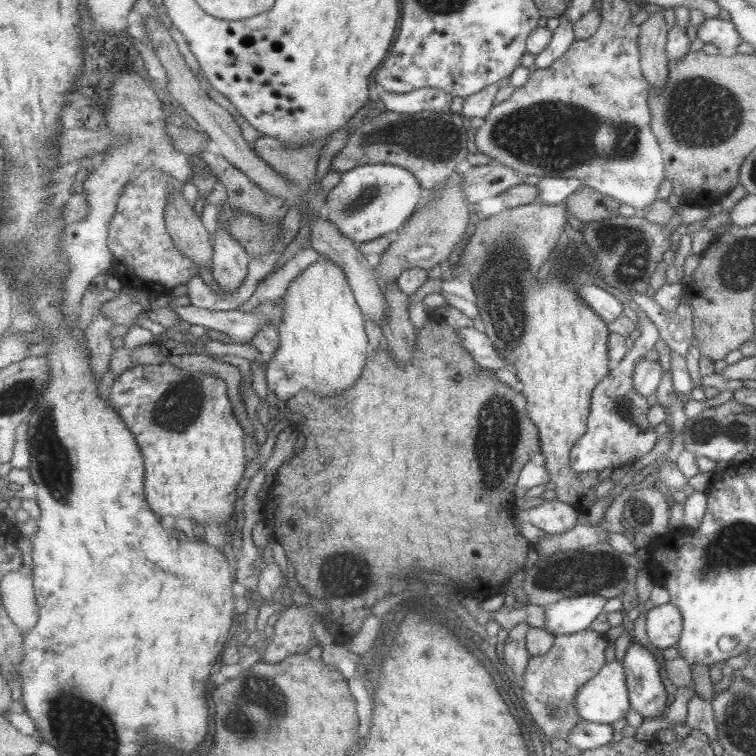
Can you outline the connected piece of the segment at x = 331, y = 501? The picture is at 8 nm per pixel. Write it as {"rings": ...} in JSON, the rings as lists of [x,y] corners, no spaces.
{"rings":[[[430,314],[425,326],[422,326],[420,331],[415,332],[415,350],[412,353],[411,360],[408,360],[407,365],[398,366],[394,361],[394,358],[390,355],[388,350],[385,349],[384,345],[381,346],[380,350],[373,351],[371,356],[368,356],[366,367],[364,368],[364,376],[360,376],[360,378],[353,384],[353,387],[347,388],[347,391],[339,394],[337,398],[329,398],[329,397],[317,397],[315,393],[311,393],[311,391],[302,391],[298,396],[295,396],[291,401],[286,403],[287,408],[293,413],[300,413],[305,416],[305,420],[303,421],[303,425],[294,426],[299,432],[303,433],[305,436],[304,448],[300,455],[294,456],[290,461],[284,461],[282,465],[277,469],[275,473],[274,483],[272,484],[272,489],[270,490],[269,500],[265,497],[261,499],[263,503],[263,518],[269,522],[269,520],[273,520],[273,522],[269,522],[269,524],[273,524],[275,526],[275,541],[279,542],[283,548],[285,549],[285,556],[287,557],[287,563],[292,565],[295,568],[295,582],[294,584],[300,584],[305,588],[305,592],[313,598],[318,598],[320,600],[325,600],[328,602],[328,609],[321,614],[322,620],[324,620],[324,625],[326,629],[331,633],[331,636],[335,643],[341,645],[345,645],[353,636],[357,634],[359,628],[361,628],[361,622],[365,620],[366,616],[371,614],[373,604],[377,602],[377,600],[381,600],[383,596],[387,596],[389,594],[389,590],[391,590],[391,586],[395,584],[395,582],[399,582],[399,580],[403,580],[403,582],[423,582],[427,583],[427,580],[424,581],[421,578],[405,578],[407,576],[407,572],[409,570],[419,570],[422,572],[430,572],[435,574],[442,574],[443,576],[447,576],[452,584],[456,584],[457,586],[461,586],[463,590],[463,594],[465,596],[471,596],[471,598],[476,598],[477,601],[482,601],[487,598],[489,595],[493,595],[494,593],[499,593],[506,586],[507,579],[510,575],[513,575],[522,564],[526,562],[526,552],[531,547],[528,541],[518,533],[516,527],[514,527],[514,503],[517,498],[514,496],[514,484],[516,483],[519,471],[521,467],[529,461],[529,457],[540,452],[540,446],[538,441],[538,430],[537,427],[531,422],[531,419],[528,417],[526,411],[526,399],[523,395],[520,394],[517,388],[512,389],[505,384],[497,381],[497,379],[493,376],[493,370],[483,368],[479,364],[477,364],[468,352],[465,352],[458,345],[458,337],[457,330],[453,330],[453,328],[447,326],[445,322],[441,318],[433,316]]]}

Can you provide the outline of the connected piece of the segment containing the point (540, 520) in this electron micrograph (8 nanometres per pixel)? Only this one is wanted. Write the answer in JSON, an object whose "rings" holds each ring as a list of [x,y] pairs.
{"rings":[[[552,499],[527,509],[524,519],[546,534],[563,534],[577,523],[578,512],[569,504]]]}

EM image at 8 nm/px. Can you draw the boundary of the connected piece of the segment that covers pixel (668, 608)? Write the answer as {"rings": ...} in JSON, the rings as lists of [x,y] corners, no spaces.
{"rings":[[[671,603],[652,607],[646,614],[645,628],[648,641],[657,649],[673,646],[682,629],[679,609]]]}

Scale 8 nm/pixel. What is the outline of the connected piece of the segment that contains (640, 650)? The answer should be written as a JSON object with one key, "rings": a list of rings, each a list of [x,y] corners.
{"rings":[[[632,641],[628,644],[621,663],[625,673],[630,708],[638,712],[642,718],[659,717],[661,712],[666,710],[667,693],[663,689],[661,679],[659,679],[658,663],[651,652],[647,651],[641,644]]]}

